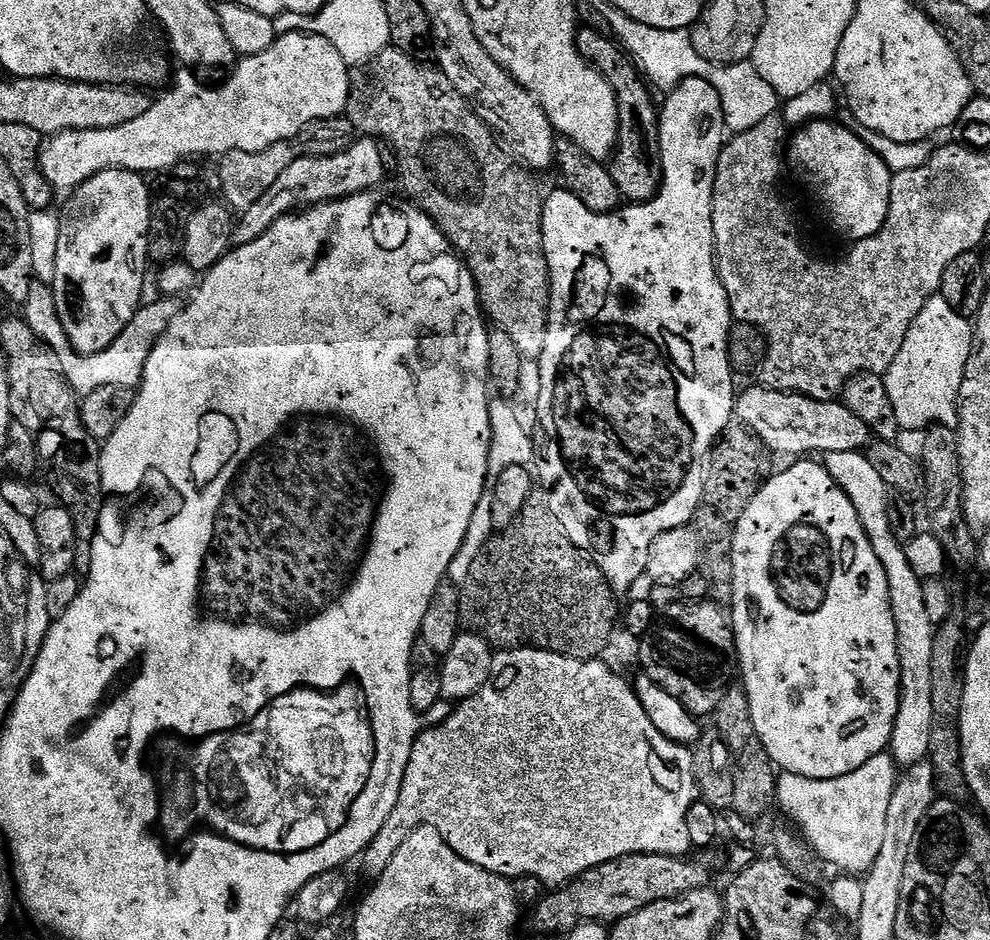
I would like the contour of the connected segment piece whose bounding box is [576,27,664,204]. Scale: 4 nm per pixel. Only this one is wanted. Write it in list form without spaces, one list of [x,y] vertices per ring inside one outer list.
[[[581,27],[576,33],[576,45],[581,58],[593,68],[597,68],[606,78],[606,82],[610,82],[618,102],[616,151],[612,153],[607,169],[614,178],[614,186],[618,186],[625,201],[645,204],[658,195],[664,181],[658,104],[657,101],[656,104],[652,101],[653,93],[627,51],[621,48],[611,35],[601,32],[596,28]]]

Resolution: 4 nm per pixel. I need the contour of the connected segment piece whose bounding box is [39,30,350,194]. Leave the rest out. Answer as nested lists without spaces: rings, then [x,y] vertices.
[[[285,32],[277,35],[270,50],[262,54],[243,57],[231,69],[232,77],[221,88],[207,88],[200,84],[192,70],[180,70],[171,77],[167,85],[168,92],[161,91],[146,110],[131,122],[114,126],[110,130],[70,130],[59,132],[57,136],[47,137],[40,150],[40,169],[57,193],[71,194],[82,182],[94,178],[102,170],[125,168],[131,172],[149,174],[164,172],[172,168],[183,156],[213,156],[219,158],[227,152],[261,152],[283,140],[294,138],[309,124],[318,120],[329,120],[335,116],[344,116],[348,107],[348,78],[350,66],[334,50],[326,38],[313,32]]]

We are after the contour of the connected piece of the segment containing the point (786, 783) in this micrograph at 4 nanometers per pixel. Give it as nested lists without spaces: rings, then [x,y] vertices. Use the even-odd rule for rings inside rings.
[[[888,754],[870,758],[866,766],[858,766],[858,770],[850,774],[842,774],[842,778],[815,780],[786,772],[776,777],[776,804],[797,824],[792,823],[805,843],[824,864],[825,862],[833,864],[834,867],[840,868],[836,870],[844,874],[867,874],[874,866],[882,847],[886,827],[886,810],[889,809],[897,777],[898,765]]]

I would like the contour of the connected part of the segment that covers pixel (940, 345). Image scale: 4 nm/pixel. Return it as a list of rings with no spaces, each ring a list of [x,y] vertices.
[[[937,294],[930,297],[926,306],[922,306],[922,314],[914,318],[906,334],[906,342],[902,342],[902,350],[898,350],[894,362],[888,367],[887,372],[883,373],[886,394],[890,394],[890,403],[894,405],[894,418],[898,418],[905,433],[919,433],[931,428],[933,424],[941,424],[947,428],[956,428],[959,425],[960,391],[967,359],[971,354],[972,340],[973,325],[969,317],[959,316],[954,310],[950,310],[950,302],[946,302],[946,298]]]

